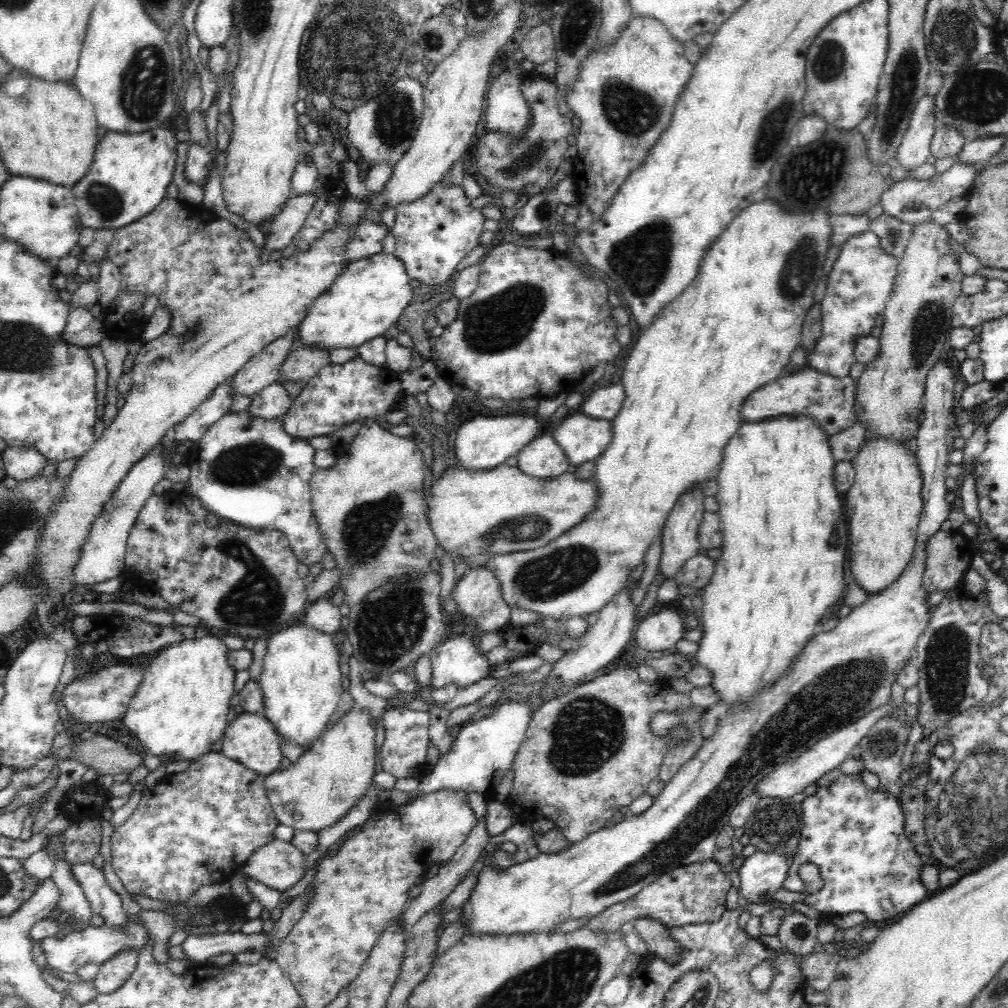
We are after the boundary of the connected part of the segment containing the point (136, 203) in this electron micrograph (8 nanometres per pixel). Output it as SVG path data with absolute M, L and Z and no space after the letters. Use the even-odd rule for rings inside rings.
M164 128L134 134L110 130L96 146L92 168L71 190L82 228L118 230L150 214L172 182L178 143L174 133Z

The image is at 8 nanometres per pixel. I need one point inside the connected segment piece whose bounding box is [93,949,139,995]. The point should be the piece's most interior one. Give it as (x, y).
(114, 973)

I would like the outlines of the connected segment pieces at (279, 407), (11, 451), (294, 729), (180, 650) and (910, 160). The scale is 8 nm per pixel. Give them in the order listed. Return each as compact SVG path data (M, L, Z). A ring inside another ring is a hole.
M273 382L258 394L252 395L250 406L246 411L250 411L252 417L283 421L283 416L290 408L291 402L289 392L284 388L283 384Z
M26 445L6 447L1 458L4 461L6 477L16 481L28 480L40 474L47 466L47 456L41 454L39 450Z
M301 619L273 631L266 642L267 650L258 682L262 689L265 716L276 728L280 739L285 737L303 748L324 734L325 726L344 692L335 639L331 634L306 625Z
M206 635L202 638L195 639L182 639L180 642L176 641L164 647L162 650L158 651L158 655L150 662L147 669L144 671L143 681L140 683L136 692L132 695L131 703L129 704L128 710L125 712L123 716L124 726L131 732L136 735L138 742L140 742L140 746L144 748L144 754L149 751L152 756L158 756L160 758L160 764L165 761L173 762L177 760L185 760L188 759L189 762L196 762L196 760L200 760L202 756L206 753L212 752L210 750L210 746L216 743L223 734L225 734L226 725L226 716L228 716L228 712L230 712L230 698L235 694L234 691L234 675L237 670L232 668L228 661L226 660L226 656L228 654L229 648L226 647L226 644L219 638L217 635Z
M926 93L918 100L910 125L897 150L895 161L899 162L906 172L926 163L926 158L931 154L929 146L937 124L934 97Z

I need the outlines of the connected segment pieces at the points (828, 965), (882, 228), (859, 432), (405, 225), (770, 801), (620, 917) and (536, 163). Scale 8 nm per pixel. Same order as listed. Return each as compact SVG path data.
M821 951L802 955L802 958L800 969L806 977L806 986L811 986L818 992L824 992L834 980L838 956Z
M882 213L871 220L869 229L878 235L882 249L900 261L910 240L913 226Z
M856 422L850 428L830 435L830 448L836 462L852 461L866 440L866 425Z
M440 180L424 196L395 206L395 222L391 229L395 236L394 254L404 263L410 280L433 286L446 284L458 263L480 244L478 238L485 230L485 221L482 209L472 207L461 185Z
M792 797L761 798L758 804L756 804L754 814L746 822L743 831L749 835L749 844L755 846L756 850L786 853L789 862L792 862L801 838L802 812L801 803L794 801Z
M714 859L703 860L701 863L678 867L668 874L662 874L632 898L612 904L600 914L593 916L584 927L595 930L599 934L610 934L610 932L618 932L626 922L640 916L658 920L667 926L667 929L684 924L716 922L724 916L726 894L730 887L730 879L723 873L720 863Z
M526 71L522 80L522 97L532 110L531 126L518 138L511 140L500 132L485 131L478 139L474 148L478 183L492 191L512 190L528 198L546 190L558 165L567 155L568 142L566 137L572 134L572 118L565 110L559 96L560 88L555 81L542 78L536 71Z

